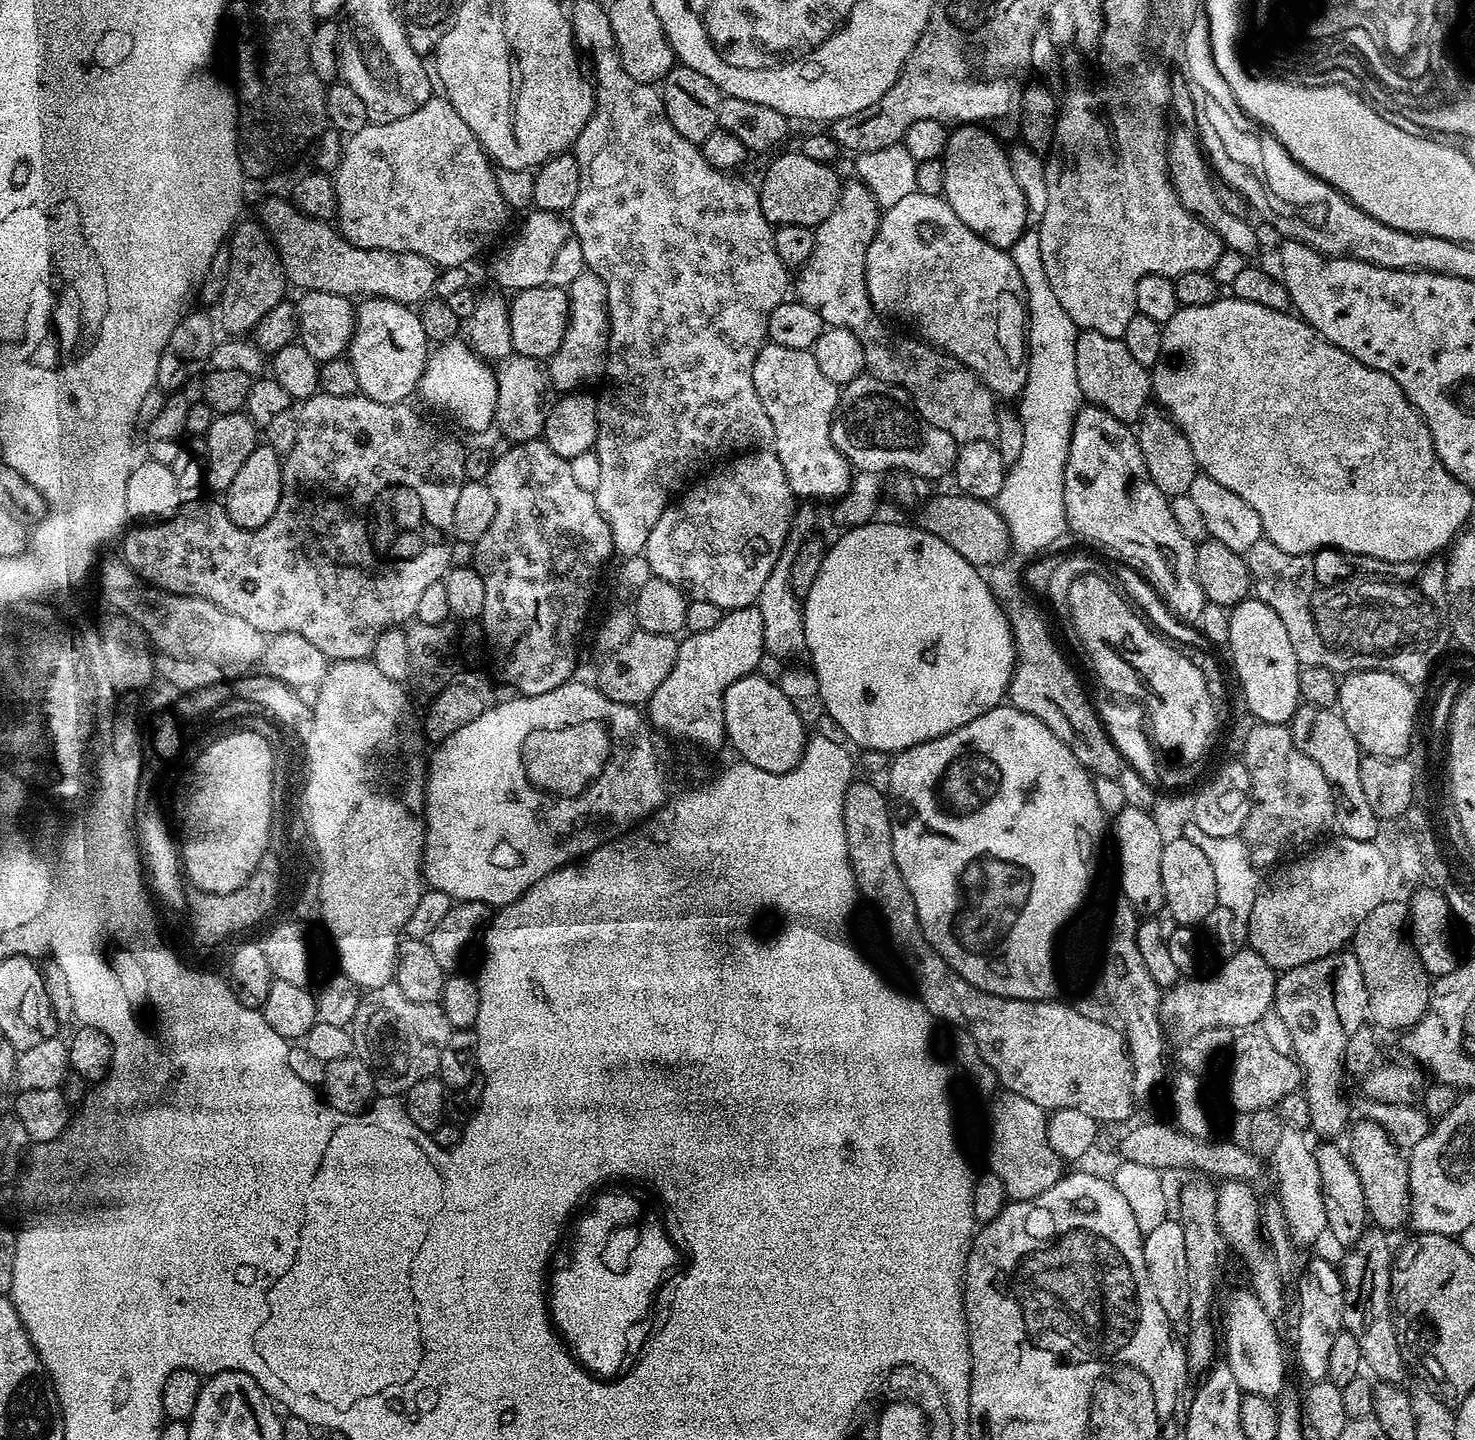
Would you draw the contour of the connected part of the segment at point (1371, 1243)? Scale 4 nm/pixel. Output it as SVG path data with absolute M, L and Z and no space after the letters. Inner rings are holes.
M1370 1226L1365 1229L1363 1235L1356 1240L1356 1243L1347 1251L1349 1252L1343 1262L1340 1262L1341 1279L1348 1292L1348 1299L1343 1306L1343 1322L1341 1327L1354 1334L1355 1341L1362 1353L1363 1367L1376 1376L1375 1379L1383 1383L1401 1383L1403 1376L1406 1376L1406 1365L1401 1358L1400 1347L1397 1342L1397 1331L1390 1301L1391 1275L1389 1268L1394 1260L1392 1249L1386 1238L1387 1233L1380 1228ZM1356 1264L1364 1264L1368 1272L1368 1290L1366 1300L1362 1292L1355 1286L1356 1280L1352 1277L1352 1271Z

